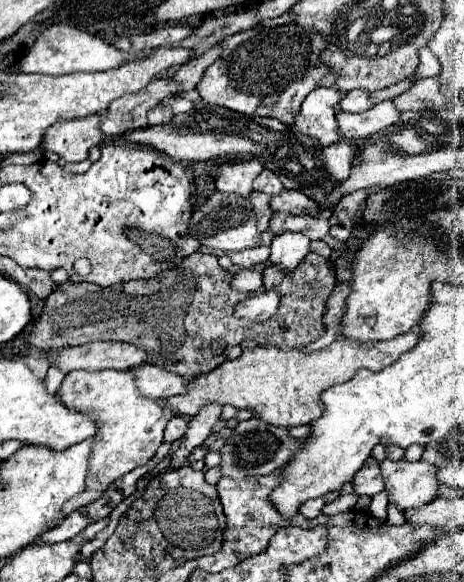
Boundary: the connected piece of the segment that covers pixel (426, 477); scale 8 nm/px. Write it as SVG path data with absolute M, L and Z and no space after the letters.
M384 460L380 464L382 478L386 482L386 492L390 502L398 504L400 510L418 508L428 502L432 502L436 496L436 490L440 486L438 480L438 468L430 462L418 460Z

